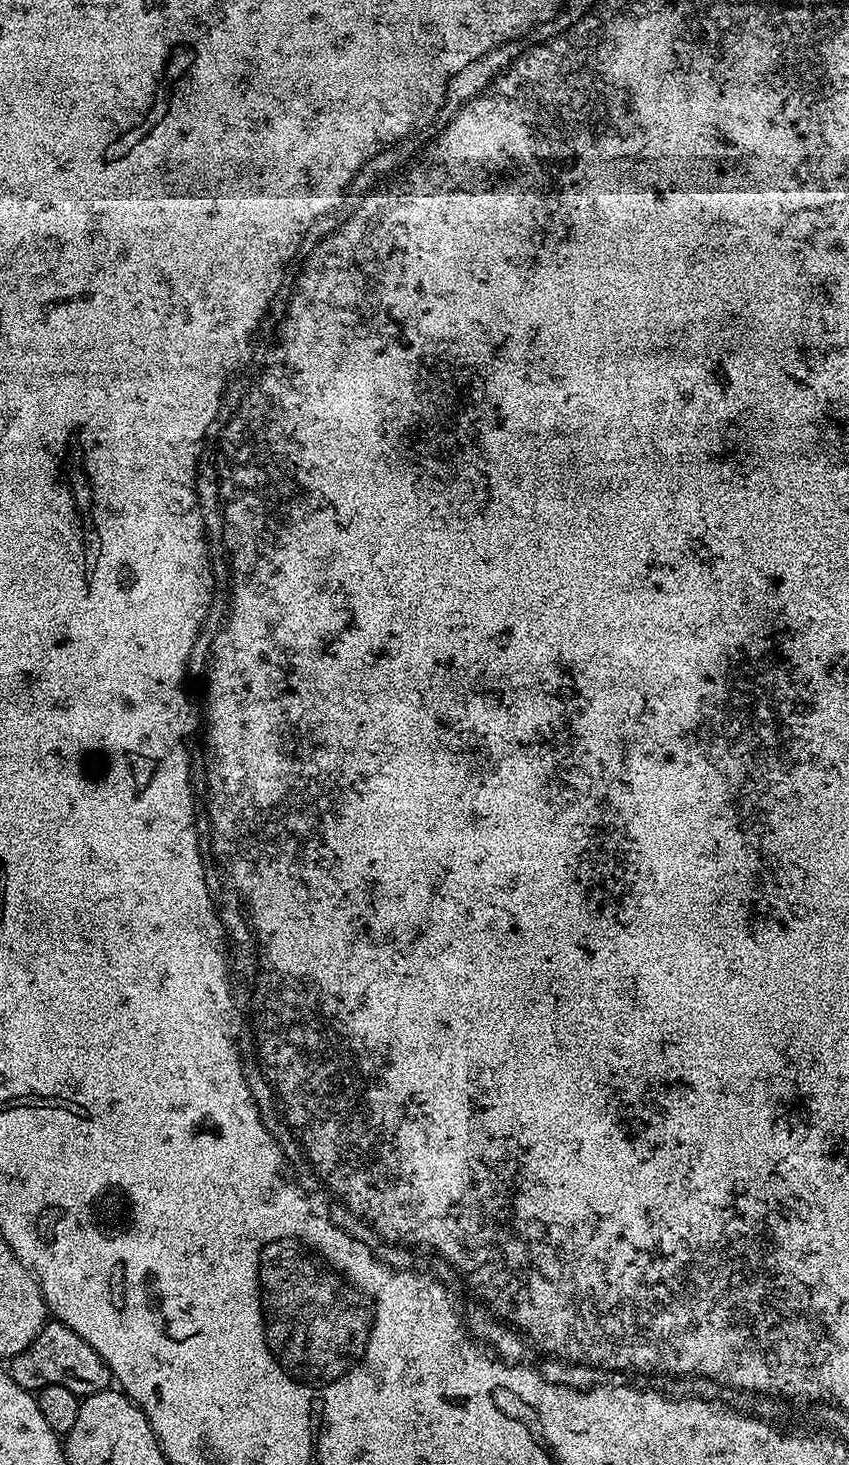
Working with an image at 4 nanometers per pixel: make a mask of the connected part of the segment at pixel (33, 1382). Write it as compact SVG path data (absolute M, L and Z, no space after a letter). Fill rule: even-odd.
M55 1318L49 1319L26 1350L11 1357L10 1371L14 1382L23 1388L39 1390L51 1384L61 1384L66 1386L66 1390L74 1390L74 1394L81 1398L107 1392L114 1384L110 1366L106 1366L102 1354L98 1354L90 1342L78 1338L70 1326Z

